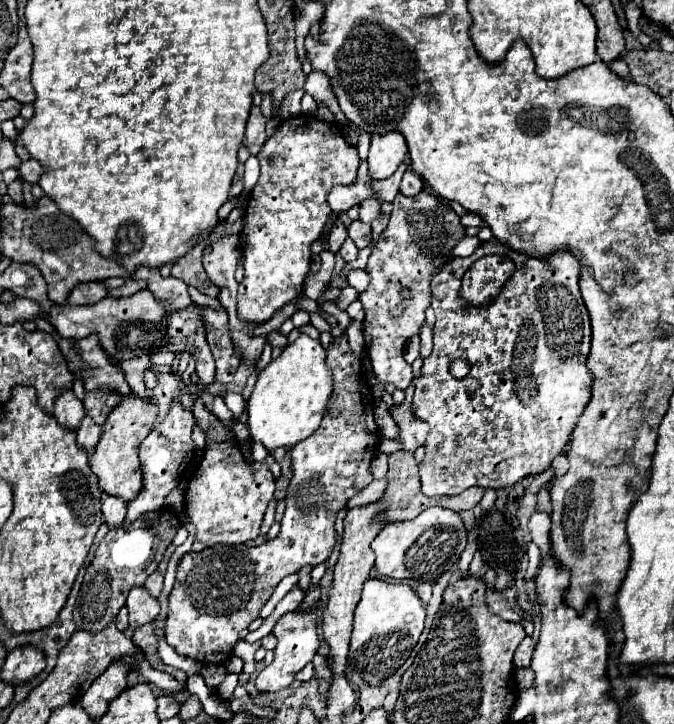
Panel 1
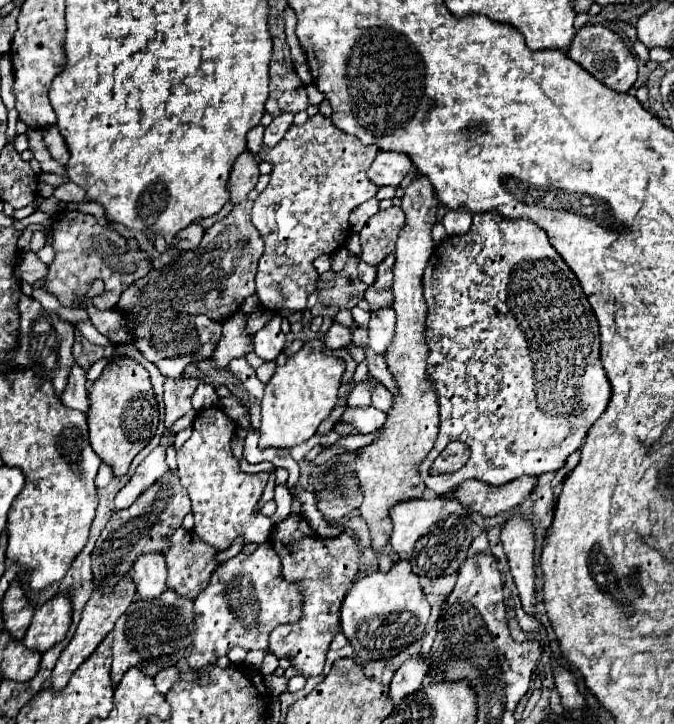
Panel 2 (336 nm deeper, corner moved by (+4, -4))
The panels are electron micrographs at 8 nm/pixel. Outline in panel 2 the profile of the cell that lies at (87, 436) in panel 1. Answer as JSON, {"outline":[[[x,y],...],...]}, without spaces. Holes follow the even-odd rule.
{"outline":[[[72,365],[66,389],[62,393],[62,403],[70,409],[78,411],[88,411],[88,391],[86,391],[86,371],[80,365]]]}

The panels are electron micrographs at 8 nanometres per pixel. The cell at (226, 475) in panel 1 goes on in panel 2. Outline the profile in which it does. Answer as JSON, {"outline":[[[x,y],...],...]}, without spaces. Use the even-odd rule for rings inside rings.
{"outline":[[[220,407],[200,411],[192,429],[192,437],[178,449],[178,475],[192,499],[196,535],[220,551],[228,549],[238,535],[244,535],[246,543],[266,543],[274,523],[272,519],[254,513],[254,509],[268,483],[268,473],[248,475],[240,469],[238,459],[230,451],[230,439],[236,425]]]}

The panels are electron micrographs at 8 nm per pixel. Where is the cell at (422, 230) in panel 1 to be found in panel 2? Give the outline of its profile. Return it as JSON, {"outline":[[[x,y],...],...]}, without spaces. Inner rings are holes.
{"outline":[[[394,255],[386,257],[378,265],[378,277],[376,283],[368,287],[366,291],[366,301],[372,305],[372,309],[378,307],[390,307],[392,305],[392,265],[394,265]]]}

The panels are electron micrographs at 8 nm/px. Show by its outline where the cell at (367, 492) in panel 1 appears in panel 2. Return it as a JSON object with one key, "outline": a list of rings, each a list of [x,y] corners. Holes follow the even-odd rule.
{"outline":[[[374,381],[372,383],[372,407],[376,407],[376,409],[380,409],[380,411],[388,411],[390,409],[390,405],[392,405],[392,393],[380,383],[380,381]]]}

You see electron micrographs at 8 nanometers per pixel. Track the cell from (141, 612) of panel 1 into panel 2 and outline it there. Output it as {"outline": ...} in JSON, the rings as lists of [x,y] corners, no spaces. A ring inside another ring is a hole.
{"outline":[[[142,553],[134,561],[132,579],[140,599],[158,597],[166,589],[166,561],[164,553]]]}

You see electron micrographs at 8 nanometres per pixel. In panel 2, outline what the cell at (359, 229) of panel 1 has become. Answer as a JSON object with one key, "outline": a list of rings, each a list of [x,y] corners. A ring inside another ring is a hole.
{"outline":[[[390,207],[376,213],[366,227],[360,231],[362,255],[360,259],[368,265],[382,263],[396,249],[396,239],[404,227],[404,211],[400,207]]]}

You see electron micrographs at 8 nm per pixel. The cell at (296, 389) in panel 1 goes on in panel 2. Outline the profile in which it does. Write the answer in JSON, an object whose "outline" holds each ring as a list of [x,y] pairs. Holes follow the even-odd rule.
{"outline":[[[320,339],[304,343],[304,347],[288,357],[282,367],[276,367],[274,377],[266,383],[262,399],[262,423],[260,423],[260,449],[266,447],[296,447],[308,441],[318,425],[328,419],[338,401],[338,387],[346,363],[340,357],[326,355]]]}

